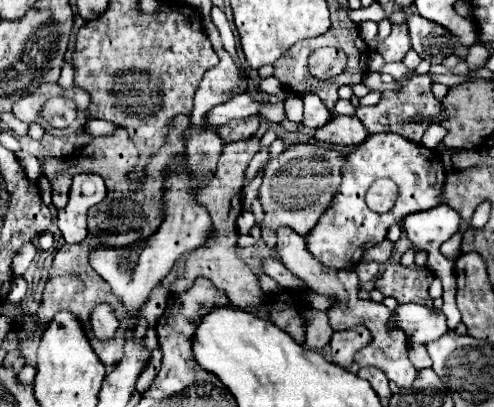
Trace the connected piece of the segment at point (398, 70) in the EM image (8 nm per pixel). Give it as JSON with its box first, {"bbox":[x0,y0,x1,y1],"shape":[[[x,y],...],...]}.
{"bbox":[380,62,412,80],"shape":[[[396,62],[396,64],[384,64],[380,72],[382,72],[382,74],[384,74],[384,72],[392,74],[392,76],[394,76],[394,80],[402,80],[404,76],[412,74],[412,70],[406,70],[406,68],[402,66],[402,62]]]}

